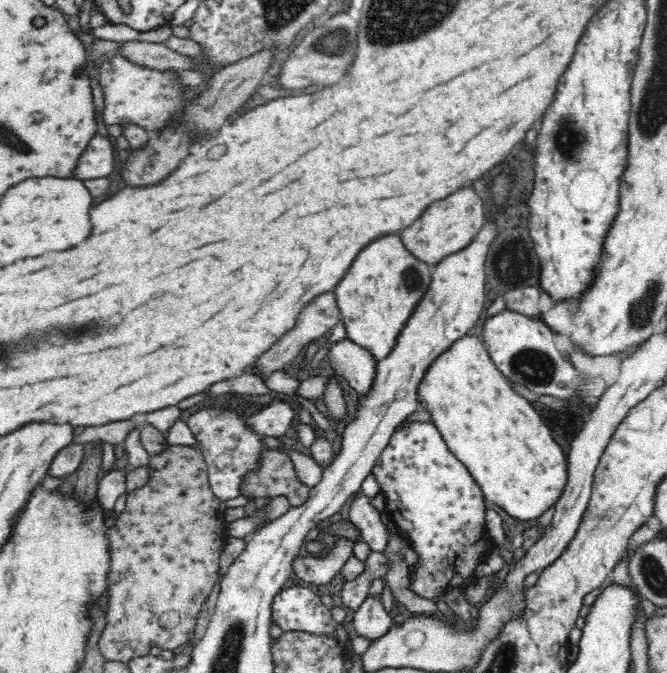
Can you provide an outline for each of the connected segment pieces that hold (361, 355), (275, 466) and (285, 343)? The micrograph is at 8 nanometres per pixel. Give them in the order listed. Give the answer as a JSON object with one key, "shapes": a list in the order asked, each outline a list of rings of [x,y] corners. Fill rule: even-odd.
{"shapes":[[[[346,338],[329,346],[325,360],[335,370],[335,374],[344,378],[357,394],[366,394],[374,382],[377,362],[372,353]]],[[[268,449],[262,456],[259,469],[242,479],[242,495],[248,499],[285,496],[292,507],[304,504],[311,488],[298,480],[289,455],[283,449]]],[[[328,291],[316,296],[314,300],[308,302],[300,314],[297,316],[296,324],[294,328],[286,334],[280,336],[280,340],[274,343],[274,346],[264,352],[264,356],[257,358],[256,362],[253,364],[252,369],[255,373],[258,373],[261,377],[266,377],[270,372],[274,370],[280,370],[284,368],[286,364],[292,362],[295,356],[297,356],[303,347],[305,347],[309,342],[326,334],[326,332],[331,331],[340,318],[339,308],[336,302],[336,295],[334,291]]]]}

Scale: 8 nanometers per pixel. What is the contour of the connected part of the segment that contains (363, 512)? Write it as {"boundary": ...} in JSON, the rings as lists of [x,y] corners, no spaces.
{"boundary":[[[362,487],[358,488],[350,505],[349,520],[360,528],[363,541],[372,551],[383,553],[388,544],[387,526],[380,521],[379,510],[372,505],[371,500],[363,493]]]}

